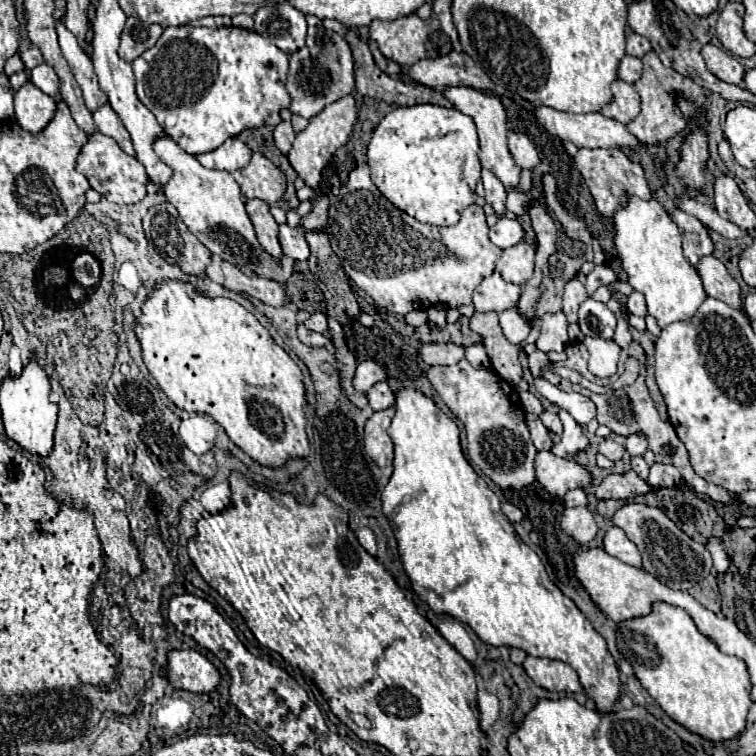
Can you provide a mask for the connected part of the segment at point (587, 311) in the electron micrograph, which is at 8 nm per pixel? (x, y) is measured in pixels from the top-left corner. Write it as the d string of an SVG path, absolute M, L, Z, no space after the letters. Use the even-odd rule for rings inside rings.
M587 298L579 308L579 328L587 336L613 340L613 332L617 326L615 314L603 304L593 298Z

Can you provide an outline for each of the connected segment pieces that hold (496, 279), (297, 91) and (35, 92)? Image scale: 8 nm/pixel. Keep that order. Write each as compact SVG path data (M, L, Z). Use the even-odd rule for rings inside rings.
M501 274L485 278L473 292L473 306L477 312L503 312L515 308L521 298L521 288L517 284L505 282Z
M311 28L307 34L307 44L297 50L289 58L289 78L287 90L291 94L291 114L299 114L303 118L317 116L327 104L351 94L355 90L355 74L353 74L353 56L351 48L343 36L329 44L329 30L327 28Z
M25 82L15 92L15 120L25 126L25 130L37 134L37 130L43 130L49 124L49 118L53 118L55 100L41 92L33 82Z

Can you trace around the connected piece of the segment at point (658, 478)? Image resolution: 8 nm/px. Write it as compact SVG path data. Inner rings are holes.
M653 464L651 466L651 474L647 484L653 488L671 488L671 486L679 486L681 482L681 474L677 472L675 466L669 464Z

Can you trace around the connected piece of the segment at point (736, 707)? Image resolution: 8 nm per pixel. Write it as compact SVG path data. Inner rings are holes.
M655 602L647 616L631 618L617 624L617 650L625 656L625 660L633 666L635 676L643 684L643 688L651 694L651 698L671 716L675 722L685 726L689 732L699 734L707 740L729 740L741 730L745 730L745 718L751 708L751 682L747 666L729 654L723 654L715 642L703 636L693 618L677 606L667 602Z

